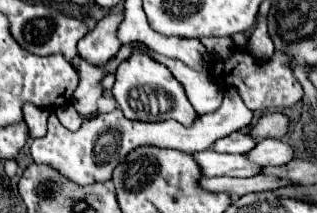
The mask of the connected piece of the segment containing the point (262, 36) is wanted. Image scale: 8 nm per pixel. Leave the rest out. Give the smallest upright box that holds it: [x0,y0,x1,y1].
[247,17,273,59]

